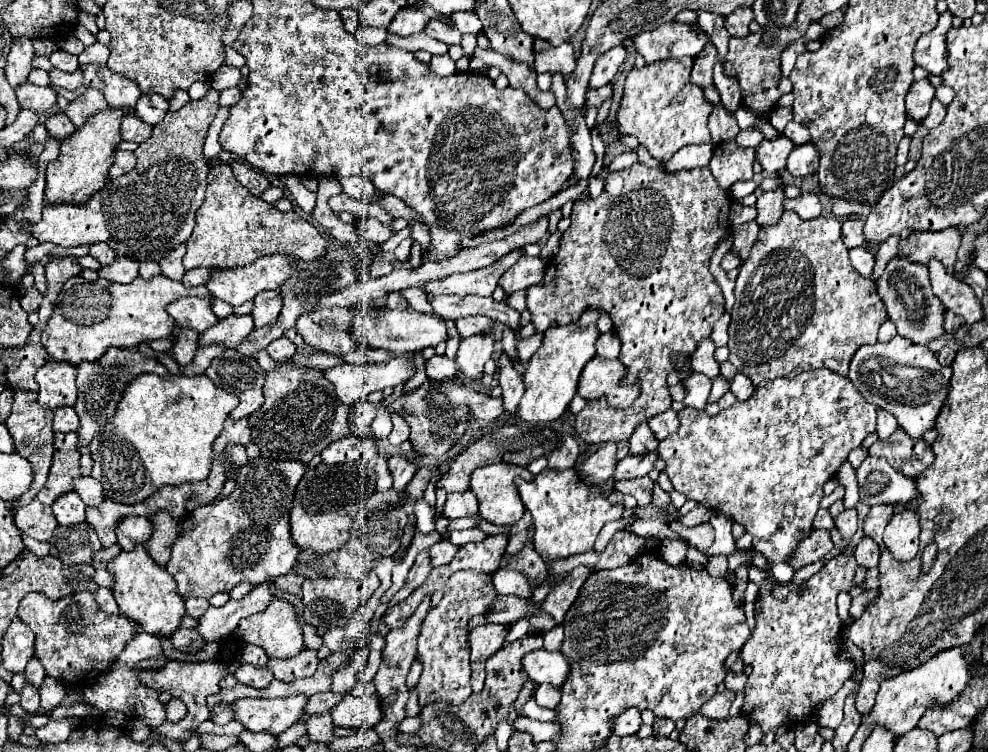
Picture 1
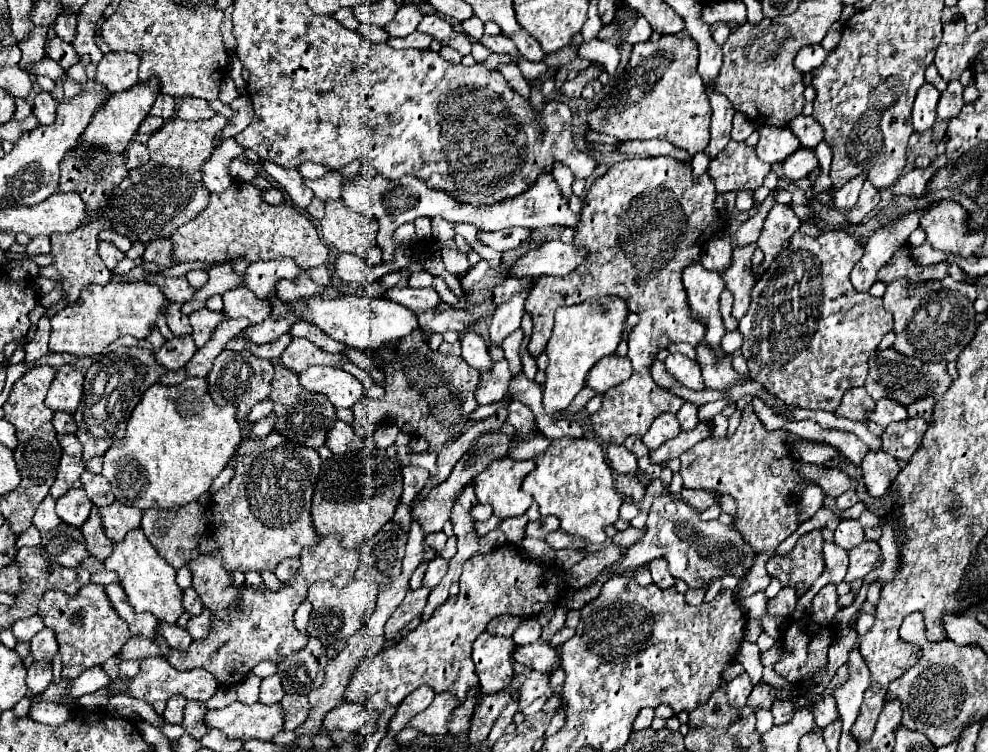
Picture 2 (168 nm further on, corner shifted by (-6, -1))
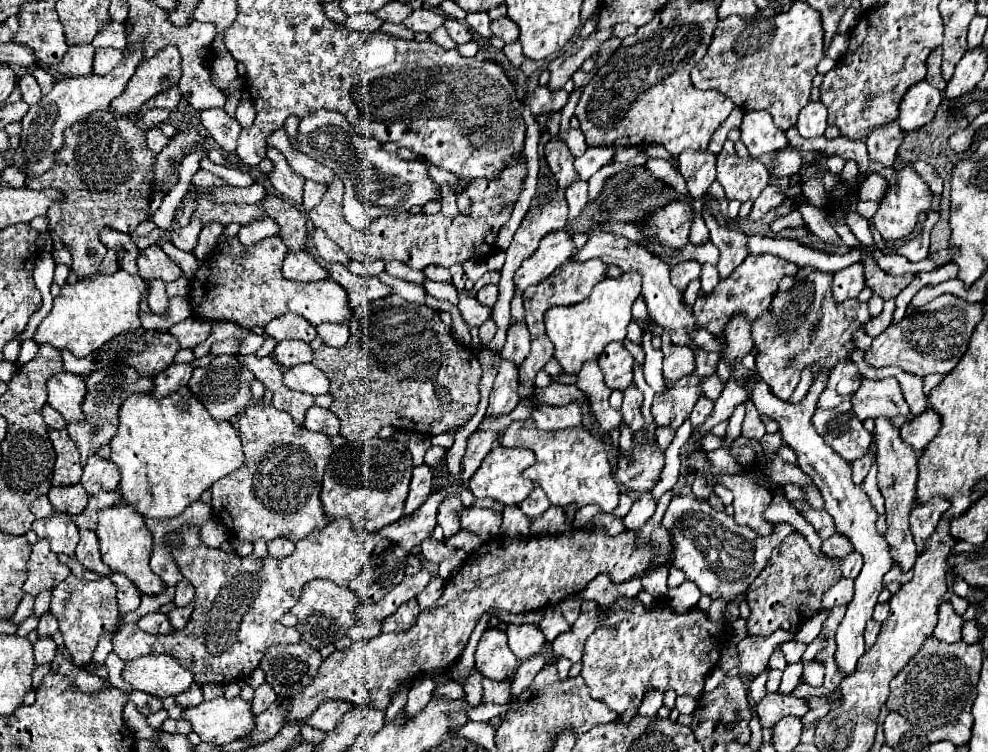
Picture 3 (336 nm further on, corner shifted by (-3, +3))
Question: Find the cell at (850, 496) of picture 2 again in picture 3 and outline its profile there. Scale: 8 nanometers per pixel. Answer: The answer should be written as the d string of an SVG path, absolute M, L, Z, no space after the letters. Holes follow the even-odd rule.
M867 453L865 457L853 461L853 483L855 483L855 485L861 485L861 483L863 483L869 467L871 467L871 455L869 455L869 453Z

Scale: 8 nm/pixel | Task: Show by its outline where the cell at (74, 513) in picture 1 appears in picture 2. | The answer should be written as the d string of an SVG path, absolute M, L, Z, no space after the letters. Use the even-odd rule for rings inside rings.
M72 489L66 495L56 499L56 515L74 527L82 527L92 511L92 501L86 497L86 491Z

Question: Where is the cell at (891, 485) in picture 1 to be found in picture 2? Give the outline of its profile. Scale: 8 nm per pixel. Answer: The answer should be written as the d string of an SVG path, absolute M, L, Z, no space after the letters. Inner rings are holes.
M870 451L862 459L860 467L864 471L866 487L868 487L870 495L874 495L874 497L882 497L894 483L896 475L900 473L898 461L884 451Z

